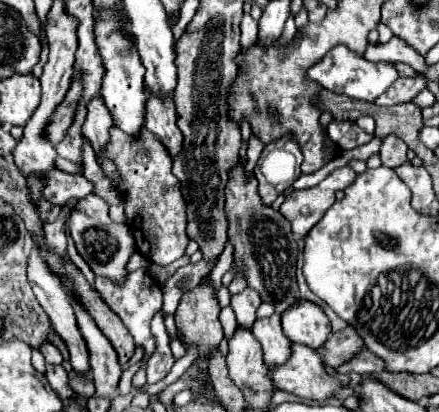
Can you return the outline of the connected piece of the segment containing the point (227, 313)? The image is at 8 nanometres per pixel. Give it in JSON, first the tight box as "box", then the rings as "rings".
{"box":[219,305,237,340],"rings":[[[230,305],[221,310],[219,320],[223,327],[224,337],[228,340],[231,339],[235,333],[237,323],[235,314]]]}

